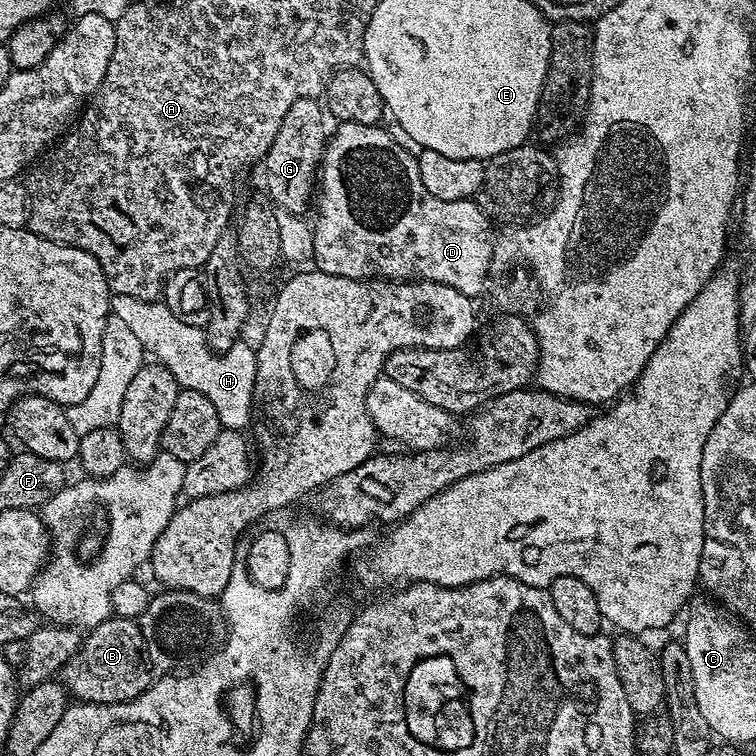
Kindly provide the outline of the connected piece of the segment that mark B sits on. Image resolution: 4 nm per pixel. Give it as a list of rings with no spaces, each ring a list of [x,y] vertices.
[[[160,590],[148,601],[148,608],[140,616],[126,618],[113,615],[111,620],[102,622],[91,629],[81,639],[80,648],[66,662],[66,666],[58,673],[59,679],[67,688],[69,697],[89,704],[121,704],[140,696],[163,676],[173,675],[176,668],[176,651],[184,648],[180,660],[184,666],[199,666],[209,658],[215,657],[228,641],[228,623],[219,599],[194,594],[186,590]]]

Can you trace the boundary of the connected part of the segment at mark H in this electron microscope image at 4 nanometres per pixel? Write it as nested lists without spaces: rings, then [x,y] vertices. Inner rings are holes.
[[[118,294],[110,300],[112,316],[126,322],[126,326],[142,342],[145,353],[152,352],[157,361],[174,374],[181,388],[198,390],[206,394],[218,410],[221,429],[230,432],[244,432],[254,416],[254,397],[256,396],[256,348],[253,345],[238,342],[230,350],[218,353],[208,345],[208,334],[204,328],[190,326],[174,314],[163,302],[130,298],[130,294]]]

